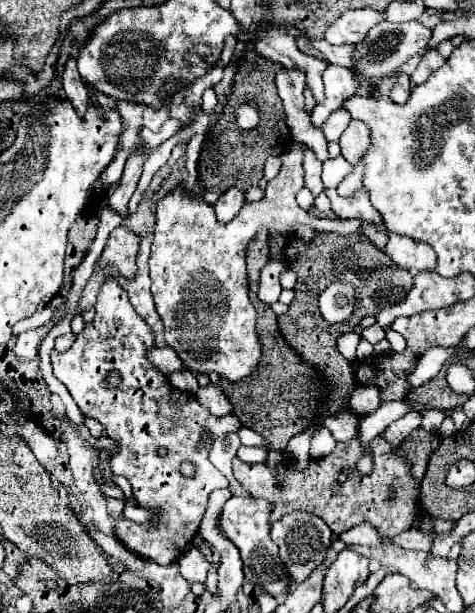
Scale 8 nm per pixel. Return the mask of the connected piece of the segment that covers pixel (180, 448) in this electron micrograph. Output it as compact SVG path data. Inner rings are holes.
M108 277L100 287L94 307L94 319L76 335L74 345L64 353L52 349L54 375L66 385L84 417L100 421L108 437L118 443L118 453L110 457L112 473L124 475L132 485L138 507L152 509L152 517L158 517L156 525L152 525L152 519L142 525L118 519L114 525L118 541L144 559L172 565L198 533L208 495L214 489L228 487L228 479L208 459L210 445L218 437L238 431L242 425L232 413L214 417L192 393L172 387L168 377L148 361L148 351L156 347L154 333L134 311L128 293L114 277ZM110 373L120 375L120 385L114 389L106 385ZM204 435L208 435L208 441L202 445ZM158 447L166 447L168 455L158 457ZM182 461L192 461L198 467L192 479L180 473Z

